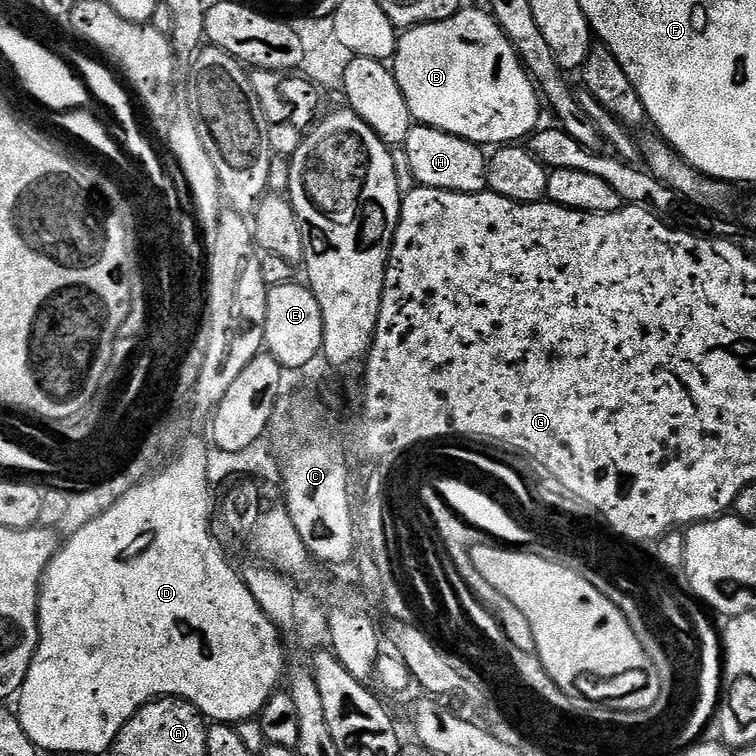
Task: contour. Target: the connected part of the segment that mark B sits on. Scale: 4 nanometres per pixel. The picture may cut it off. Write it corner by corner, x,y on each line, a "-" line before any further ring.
464,6
450,18
407,29
397,39
396,55
390,67
406,98
406,106
410,106
413,121
460,136
472,144
508,146
523,141
520,140
523,136
531,137
537,131
541,123
541,97
528,69
521,64
520,55
492,17
491,11
481,8

